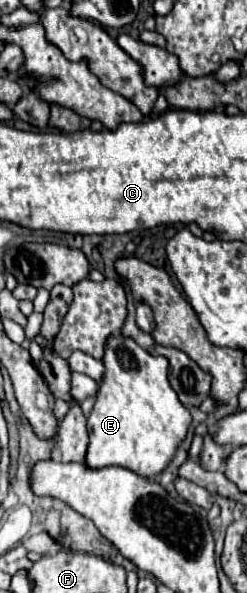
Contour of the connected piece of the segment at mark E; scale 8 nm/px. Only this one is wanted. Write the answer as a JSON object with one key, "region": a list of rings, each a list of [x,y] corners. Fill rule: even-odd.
{"region":[[[117,335],[109,337],[103,363],[105,377],[95,407],[87,417],[89,449],[85,465],[89,469],[119,465],[141,477],[153,479],[165,471],[175,457],[191,425],[191,413],[167,381],[169,363],[165,357],[155,357],[133,339]]]}

